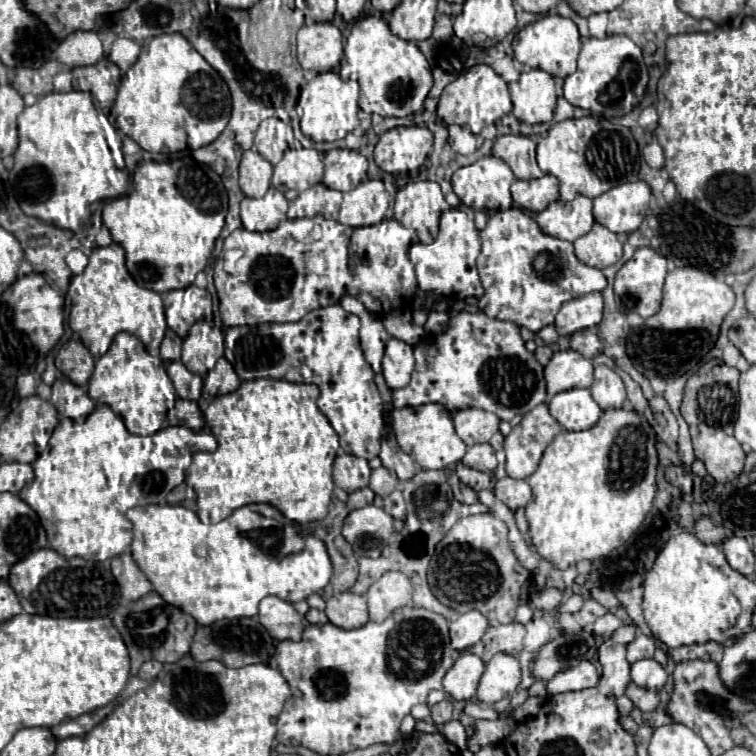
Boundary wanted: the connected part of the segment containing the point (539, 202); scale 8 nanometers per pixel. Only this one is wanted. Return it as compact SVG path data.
M550 174L538 178L538 180L516 180L512 184L512 198L514 202L532 212L542 212L552 200L558 200L558 182Z

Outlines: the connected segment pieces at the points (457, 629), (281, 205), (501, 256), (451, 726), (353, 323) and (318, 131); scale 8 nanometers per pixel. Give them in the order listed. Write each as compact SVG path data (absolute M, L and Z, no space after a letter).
M470 610L466 614L456 616L450 622L450 642L452 642L452 648L462 652L462 650L474 646L484 636L486 628L488 628L488 620L478 610Z
M270 188L262 198L250 198L244 194L240 202L242 226L252 232L274 230L282 220L286 220L288 200L276 188Z
M520 208L494 212L480 232L480 238L482 252L478 256L478 274L484 296L478 300L478 308L490 318L514 322L536 334L540 328L554 322L564 302L606 288L602 270L582 264L574 256L572 242L546 236L536 220Z
M450 720L450 722L446 722L446 724L442 724L440 728L438 728L438 732L440 734L444 734L444 738L448 738L448 742L452 742L454 746L458 746L460 750L464 750L468 744L468 736L466 736L466 730L464 730L464 726L460 724L460 722L456 722L456 720Z
M334 304L316 308L298 322L228 328L224 356L242 380L274 378L316 384L320 388L320 410L336 430L344 452L370 460L380 452L384 408L374 384L374 372L360 348L358 328L360 318L348 314L340 304Z
M324 72L318 74L314 80L310 80L298 100L300 108L300 126L302 134L310 138L312 142L334 142L344 138L348 132L352 132L360 120L358 120L358 82L344 82L336 72Z

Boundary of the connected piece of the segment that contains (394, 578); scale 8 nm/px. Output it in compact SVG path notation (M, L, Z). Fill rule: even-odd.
M386 572L376 580L366 592L368 612L372 622L382 622L394 610L410 606L412 602L412 584L410 578L402 572Z

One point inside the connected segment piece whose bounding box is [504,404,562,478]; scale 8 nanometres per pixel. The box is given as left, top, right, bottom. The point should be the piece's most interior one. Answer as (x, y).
(524, 445)

